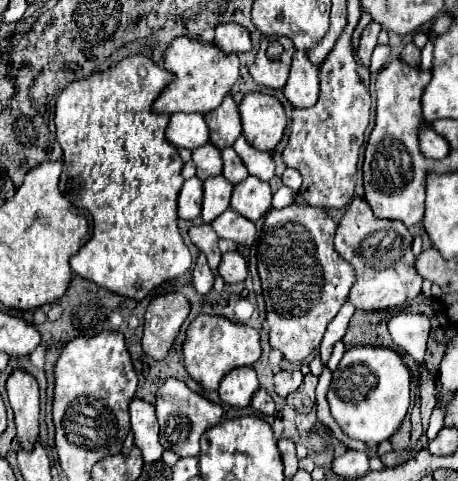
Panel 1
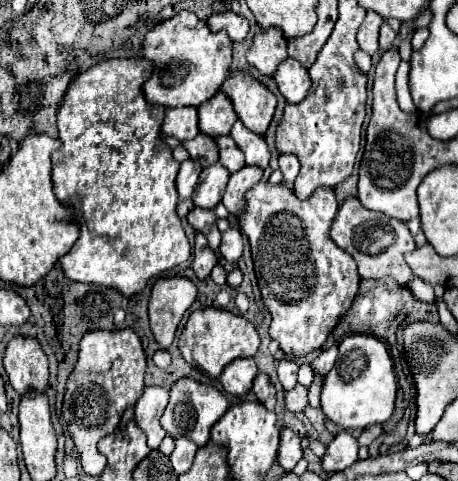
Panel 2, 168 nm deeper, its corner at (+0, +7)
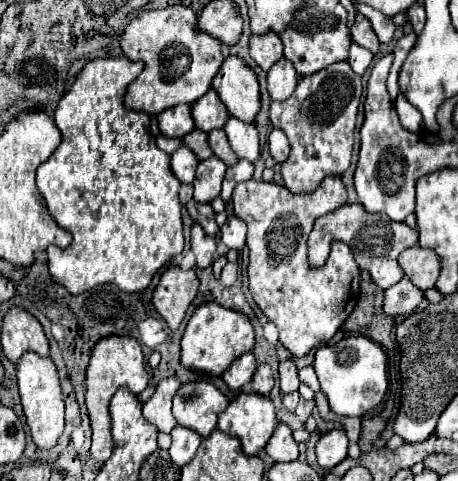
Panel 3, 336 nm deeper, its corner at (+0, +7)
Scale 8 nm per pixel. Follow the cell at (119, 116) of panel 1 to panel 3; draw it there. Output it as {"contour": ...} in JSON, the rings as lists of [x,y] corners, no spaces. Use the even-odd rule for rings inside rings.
{"contour":[[[98,58],[88,62],[82,72],[76,76],[76,82],[72,84],[72,88],[62,96],[60,104],[56,106],[56,126],[62,132],[62,142],[56,148],[56,152],[38,166],[36,170],[36,180],[38,180],[38,190],[42,192],[46,206],[52,214],[52,218],[58,220],[60,226],[64,226],[66,230],[72,232],[72,244],[64,250],[60,248],[48,248],[48,270],[52,274],[52,278],[62,284],[70,294],[80,294],[84,290],[90,290],[98,284],[116,284],[120,290],[124,292],[142,292],[144,288],[148,288],[148,284],[152,282],[152,276],[170,260],[174,260],[178,254],[182,254],[184,250],[184,232],[182,232],[182,216],[180,216],[180,204],[178,204],[178,190],[180,190],[180,182],[176,180],[174,172],[170,170],[170,156],[166,152],[162,152],[156,146],[156,138],[150,134],[150,114],[140,112],[140,110],[130,110],[124,106],[124,96],[126,96],[126,88],[132,80],[136,80],[136,76],[144,70],[144,64],[140,62],[132,62],[128,58]]]}

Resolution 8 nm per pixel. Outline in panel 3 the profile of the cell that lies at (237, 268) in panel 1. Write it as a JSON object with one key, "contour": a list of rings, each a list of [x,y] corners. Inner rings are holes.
{"contour":[[[230,216],[226,224],[220,228],[220,238],[228,248],[240,250],[246,244],[246,224],[240,218]]]}

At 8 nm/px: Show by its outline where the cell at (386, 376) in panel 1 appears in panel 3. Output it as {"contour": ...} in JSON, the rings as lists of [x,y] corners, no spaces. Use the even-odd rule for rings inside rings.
{"contour":[[[348,336],[334,346],[318,348],[314,370],[320,380],[320,390],[328,396],[330,410],[336,416],[364,416],[378,408],[388,392],[386,362],[384,350],[364,336]]]}

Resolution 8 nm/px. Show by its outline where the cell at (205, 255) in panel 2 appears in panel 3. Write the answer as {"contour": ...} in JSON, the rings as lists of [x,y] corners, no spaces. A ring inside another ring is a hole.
{"contour":[[[194,224],[192,226],[192,252],[196,254],[196,266],[198,268],[208,268],[214,262],[214,254],[216,254],[216,242],[214,238],[206,236],[206,232]]]}

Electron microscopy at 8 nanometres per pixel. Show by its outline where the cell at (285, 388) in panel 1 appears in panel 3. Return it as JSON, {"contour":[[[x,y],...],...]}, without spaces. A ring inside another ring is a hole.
{"contour":[[[284,360],[284,362],[280,362],[278,372],[280,372],[280,390],[282,390],[282,394],[296,392],[298,384],[300,384],[298,366],[292,360]]]}

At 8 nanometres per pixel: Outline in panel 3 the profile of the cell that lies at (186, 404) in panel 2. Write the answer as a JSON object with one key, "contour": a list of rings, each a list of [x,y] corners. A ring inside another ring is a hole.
{"contour":[[[188,382],[178,388],[172,414],[180,426],[192,428],[202,438],[208,438],[216,428],[218,414],[226,406],[228,398],[210,382]]]}

